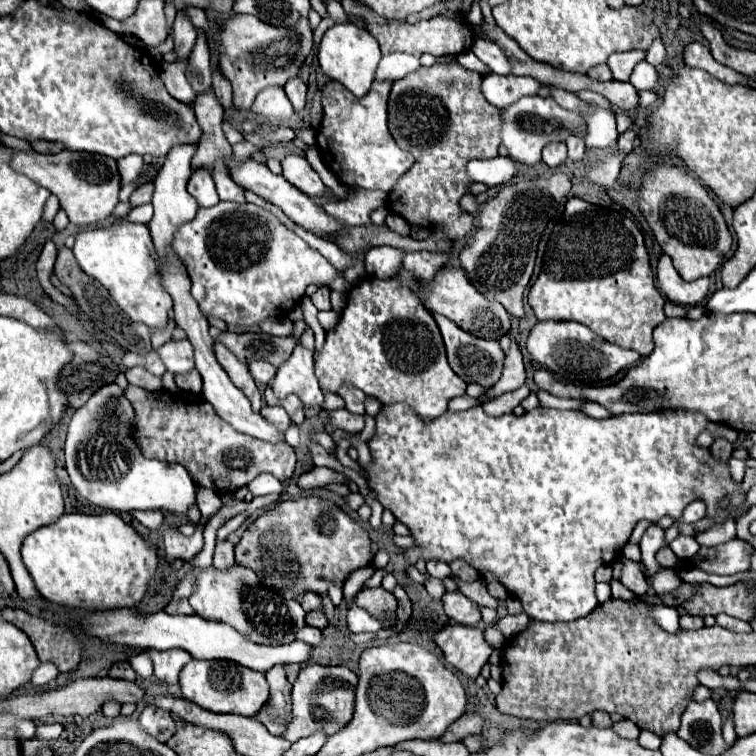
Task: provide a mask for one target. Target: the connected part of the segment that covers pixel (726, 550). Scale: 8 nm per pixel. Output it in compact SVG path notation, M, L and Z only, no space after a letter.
M732 539L718 547L700 547L698 555L692 559L692 567L700 567L716 575L734 575L750 569L750 557L754 547L748 541Z

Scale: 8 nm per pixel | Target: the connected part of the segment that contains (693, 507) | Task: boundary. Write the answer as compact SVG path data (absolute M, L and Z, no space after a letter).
M694 501L684 509L682 519L679 523L695 523L705 517L705 511L705 503Z

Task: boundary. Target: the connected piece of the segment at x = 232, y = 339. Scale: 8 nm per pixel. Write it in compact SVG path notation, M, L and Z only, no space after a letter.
M220 333L218 341L228 347L242 363L250 363L256 359L268 361L274 367L280 367L296 347L296 339L292 337L274 337L266 333Z

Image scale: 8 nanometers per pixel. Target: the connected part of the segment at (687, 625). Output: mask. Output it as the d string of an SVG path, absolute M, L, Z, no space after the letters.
M682 615L680 617L680 627L682 629L702 629L704 627L704 619L702 617L694 617L694 615Z

